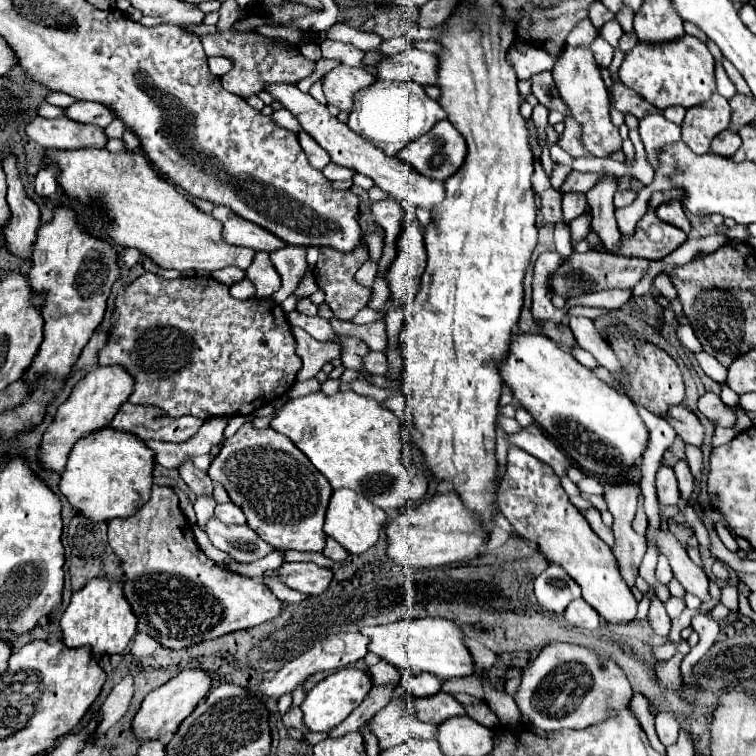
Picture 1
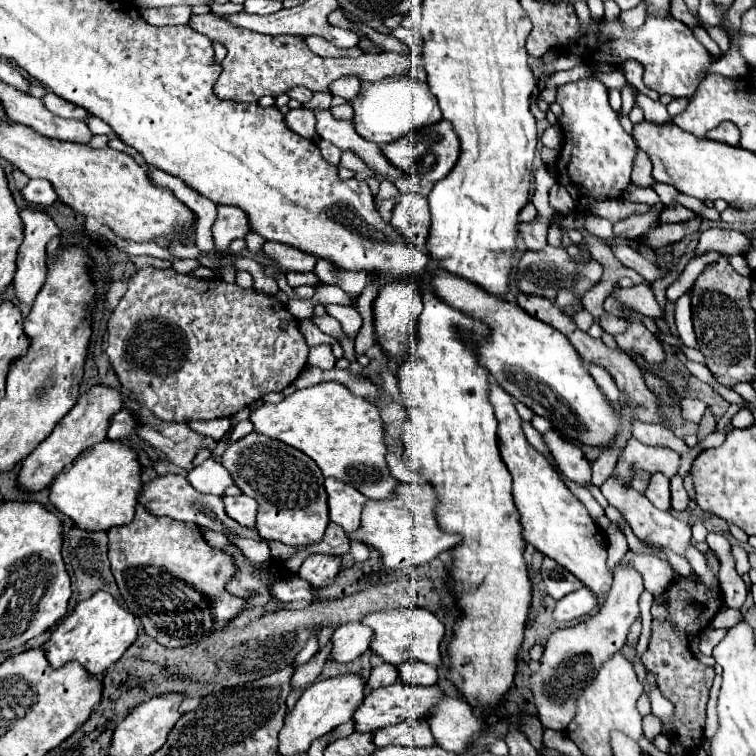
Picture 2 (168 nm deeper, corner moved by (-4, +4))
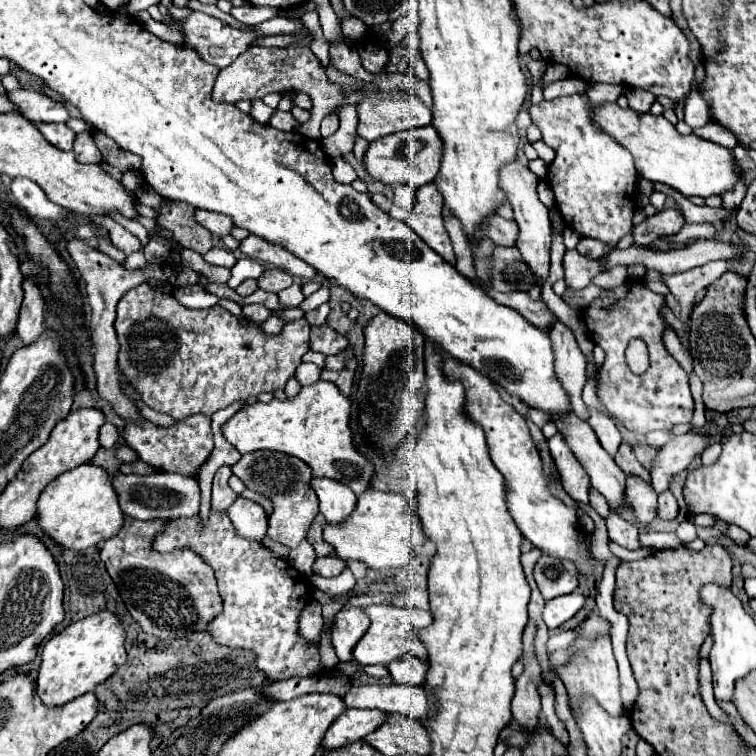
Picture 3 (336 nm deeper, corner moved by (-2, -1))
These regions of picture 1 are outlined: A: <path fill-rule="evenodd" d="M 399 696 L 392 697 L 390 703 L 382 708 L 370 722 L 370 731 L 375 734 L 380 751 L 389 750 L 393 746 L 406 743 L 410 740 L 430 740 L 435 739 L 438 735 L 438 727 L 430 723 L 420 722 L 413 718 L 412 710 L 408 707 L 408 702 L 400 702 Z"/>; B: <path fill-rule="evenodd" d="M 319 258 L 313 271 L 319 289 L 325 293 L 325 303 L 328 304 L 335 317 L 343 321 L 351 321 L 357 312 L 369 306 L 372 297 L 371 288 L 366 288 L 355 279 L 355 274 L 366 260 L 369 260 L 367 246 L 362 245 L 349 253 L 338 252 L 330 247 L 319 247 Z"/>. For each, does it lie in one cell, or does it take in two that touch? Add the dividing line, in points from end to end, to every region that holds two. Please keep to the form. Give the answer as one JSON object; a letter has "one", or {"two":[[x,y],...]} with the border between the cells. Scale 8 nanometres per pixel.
{"A":"one","B":"one"}

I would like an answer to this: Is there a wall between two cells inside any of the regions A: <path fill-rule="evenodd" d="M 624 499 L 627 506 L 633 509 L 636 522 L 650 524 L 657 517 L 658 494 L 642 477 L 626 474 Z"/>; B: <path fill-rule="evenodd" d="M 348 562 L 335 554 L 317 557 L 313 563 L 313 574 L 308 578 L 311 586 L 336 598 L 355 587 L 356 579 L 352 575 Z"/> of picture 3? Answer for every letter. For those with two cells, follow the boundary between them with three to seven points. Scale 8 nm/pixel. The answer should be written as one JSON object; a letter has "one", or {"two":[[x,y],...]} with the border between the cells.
{"A":"one","B":{"two":[[347,566],[340,574],[335,576],[325,577],[315,572],[313,573]]}}

